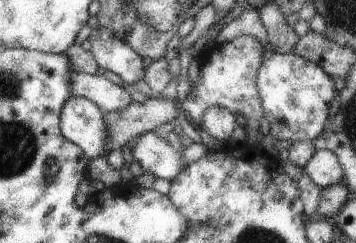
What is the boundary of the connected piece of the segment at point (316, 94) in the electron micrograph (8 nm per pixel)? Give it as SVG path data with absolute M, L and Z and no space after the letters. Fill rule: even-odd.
M273 52L258 69L257 91L261 98L269 133L291 142L312 142L321 135L330 117L330 105L337 95L335 83L321 67L293 52Z

